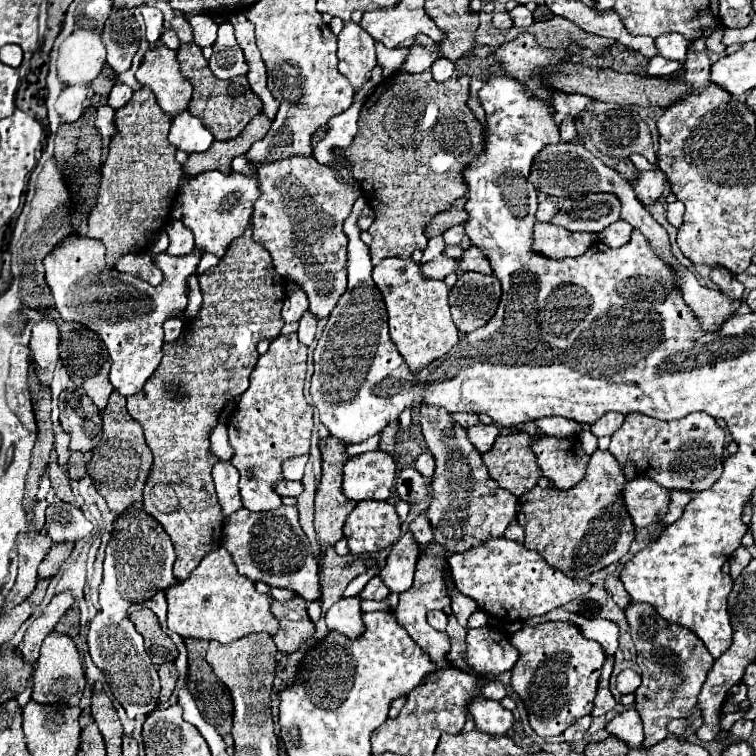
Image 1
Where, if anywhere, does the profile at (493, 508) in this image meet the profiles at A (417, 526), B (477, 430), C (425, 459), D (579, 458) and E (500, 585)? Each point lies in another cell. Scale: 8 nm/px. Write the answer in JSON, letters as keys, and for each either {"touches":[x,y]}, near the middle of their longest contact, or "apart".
{"A":{"touches":[430,525]},"B":{"touches":[471,443]},"C":{"touches":[434,463]},"D":"apart","E":{"touches":[476,545]}}

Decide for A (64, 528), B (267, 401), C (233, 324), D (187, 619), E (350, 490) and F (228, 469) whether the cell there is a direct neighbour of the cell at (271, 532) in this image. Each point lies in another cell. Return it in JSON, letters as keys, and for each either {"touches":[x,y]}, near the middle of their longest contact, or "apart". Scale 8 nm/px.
{"A":"apart","B":{"touches":[262,511]},"C":{"touches":[221,534]},"D":{"touches":[235,564]},"E":"apart","F":{"touches":[230,515]}}

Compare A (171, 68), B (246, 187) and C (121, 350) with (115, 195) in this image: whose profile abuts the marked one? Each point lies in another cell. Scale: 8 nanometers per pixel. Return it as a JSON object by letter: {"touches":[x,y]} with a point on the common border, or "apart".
{"A":{"touches":[157,101]},"B":{"touches":[174,202]},"C":{"touches":[105,250]}}

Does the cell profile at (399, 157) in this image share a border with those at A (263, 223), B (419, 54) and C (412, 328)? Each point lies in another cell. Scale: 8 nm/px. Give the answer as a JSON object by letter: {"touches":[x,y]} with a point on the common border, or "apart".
{"A":{"touches":[360,187]},"B":{"touches":[414,74]},"C":{"touches":[391,256]}}

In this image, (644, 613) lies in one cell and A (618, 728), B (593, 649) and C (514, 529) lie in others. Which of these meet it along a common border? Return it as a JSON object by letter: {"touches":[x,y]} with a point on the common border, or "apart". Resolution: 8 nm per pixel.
{"A":{"touches":[643,739]},"B":"apart","C":"apart"}

